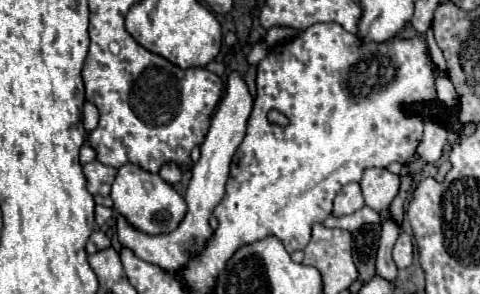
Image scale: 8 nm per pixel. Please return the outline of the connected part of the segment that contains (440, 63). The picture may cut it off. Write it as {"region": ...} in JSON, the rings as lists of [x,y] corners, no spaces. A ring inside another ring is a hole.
{"region":[[[432,24],[430,25],[430,28],[428,29],[425,38],[426,38],[428,47],[430,49],[431,58],[432,58],[433,62],[437,65],[437,67],[439,69],[441,69],[442,71],[448,72],[446,60],[434,38]]]}

